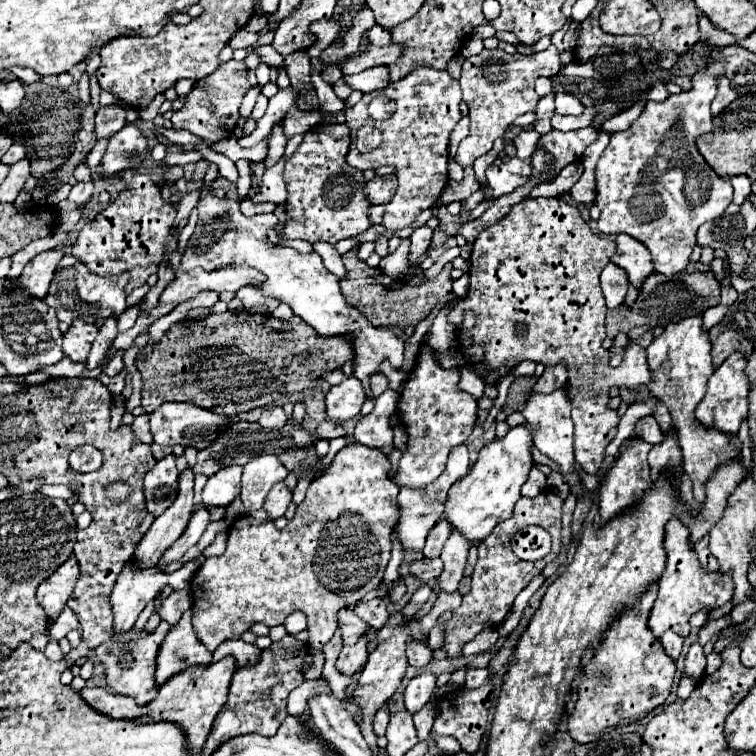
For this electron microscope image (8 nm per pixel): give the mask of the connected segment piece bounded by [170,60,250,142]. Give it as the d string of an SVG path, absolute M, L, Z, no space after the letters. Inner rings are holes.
M230 60L230 62L222 64L216 72L206 76L204 80L196 82L192 92L186 94L184 106L172 114L172 118L170 118L172 126L176 130L188 130L208 142L218 142L222 138L228 138L238 124L238 118L240 118L238 108L240 108L240 102L242 102L246 90L250 88L248 76L242 76L240 70L244 70L244 64Z

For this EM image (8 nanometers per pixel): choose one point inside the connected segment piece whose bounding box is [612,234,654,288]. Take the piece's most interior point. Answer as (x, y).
(631, 255)

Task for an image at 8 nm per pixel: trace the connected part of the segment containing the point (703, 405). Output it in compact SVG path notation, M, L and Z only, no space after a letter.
M732 352L732 356L728 356L728 360L724 360L724 364L720 364L712 372L712 376L708 378L706 396L696 408L696 418L698 418L700 424L718 428L718 430L722 430L726 434L738 434L740 422L748 416L750 384L748 384L748 376L746 376L744 368L746 368L744 354L742 352Z

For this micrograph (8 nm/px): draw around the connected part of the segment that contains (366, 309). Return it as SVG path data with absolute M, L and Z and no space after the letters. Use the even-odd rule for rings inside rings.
M359 247L352 248L350 252L342 255L346 276L340 280L340 290L348 304L356 308L358 312L364 312L364 316L380 328L406 328L406 326L416 326L420 320L424 320L436 306L438 302L452 292L452 278L450 270L452 264L448 262L442 272L432 278L424 280L418 286L412 286L406 280L396 280L386 276L380 268L370 268L366 262L362 262L357 257Z

